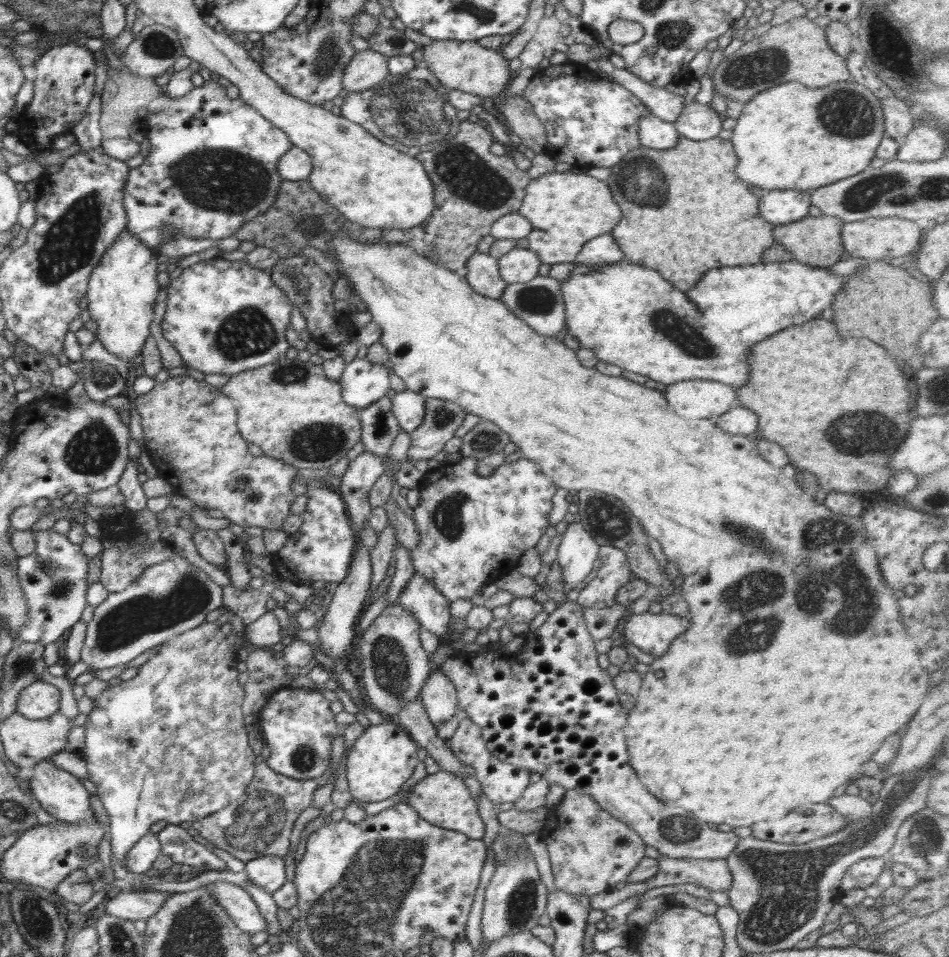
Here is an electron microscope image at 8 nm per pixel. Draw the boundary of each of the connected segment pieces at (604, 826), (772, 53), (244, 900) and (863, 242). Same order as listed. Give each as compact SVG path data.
M567 790L563 800L549 810L546 826L540 832L546 843L554 883L557 890L570 894L594 896L600 892L610 891L619 882L625 882L631 870L646 857L646 847L642 837L627 824L614 818L609 812L600 808L595 800L583 790Z
M798 17L780 25L771 27L766 33L746 41L738 50L722 61L709 73L713 90L726 99L733 98L738 102L748 102L763 90L778 86L785 82L798 81L808 88L820 88L833 82L848 82L852 80L847 69L845 58L842 58L828 43L825 27L819 26L808 17Z
M214 882L205 886L242 932L251 935L267 932L267 920L261 915L258 905L246 889L230 882Z
M876 216L863 221L844 223L841 228L841 237L845 252L850 253L852 257L868 261L891 261L898 256L906 256L914 252L924 230L911 220Z

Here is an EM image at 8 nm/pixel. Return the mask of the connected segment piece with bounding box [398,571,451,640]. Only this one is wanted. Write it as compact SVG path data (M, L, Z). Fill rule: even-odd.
M415 571L398 597L404 610L410 611L422 629L430 631L438 639L451 632L450 600L434 588L434 583Z

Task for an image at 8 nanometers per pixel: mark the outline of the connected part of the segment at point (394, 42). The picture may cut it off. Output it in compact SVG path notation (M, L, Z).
M380 25L376 33L366 40L370 42L370 49L387 58L400 55L410 56L418 47L404 35L404 31L397 30L392 26L387 28Z

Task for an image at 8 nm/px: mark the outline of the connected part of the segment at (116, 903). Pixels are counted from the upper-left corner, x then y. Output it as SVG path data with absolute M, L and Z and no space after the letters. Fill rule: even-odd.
M158 888L149 891L126 891L108 900L105 914L122 920L148 920L154 916L170 894Z

